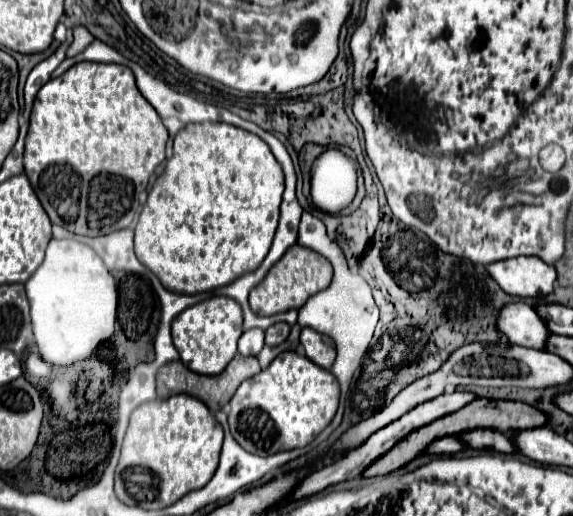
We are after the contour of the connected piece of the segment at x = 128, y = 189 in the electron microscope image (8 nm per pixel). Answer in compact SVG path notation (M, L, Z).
M83 61L39 89L25 139L25 173L51 223L77 235L109 235L131 227L135 221L139 195L145 191L155 167L165 159L167 139L169 133L161 117L139 93L129 67Z

